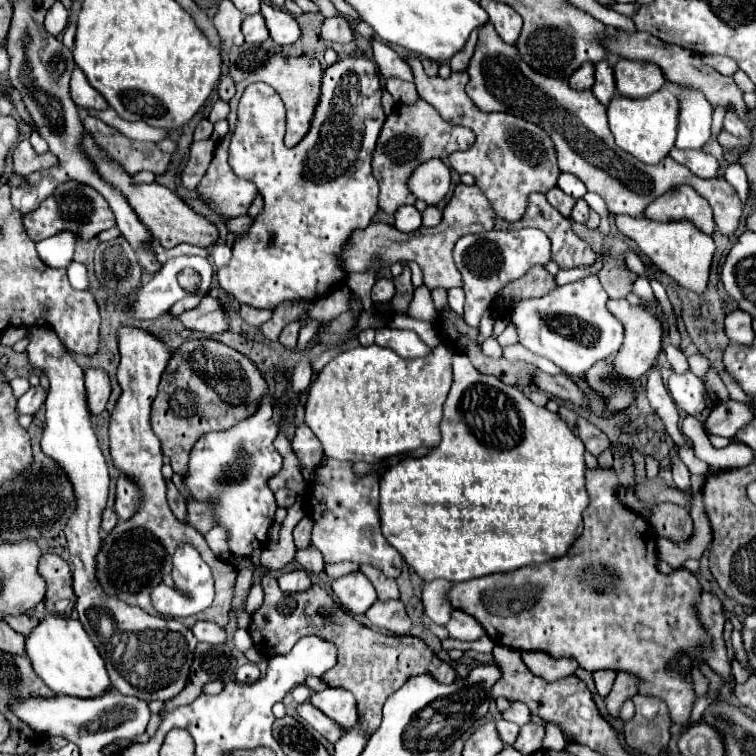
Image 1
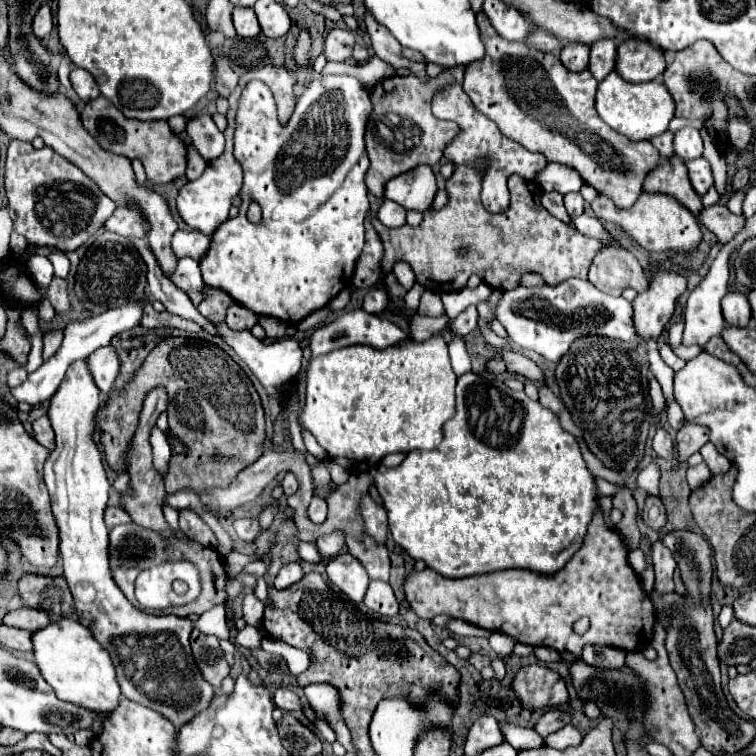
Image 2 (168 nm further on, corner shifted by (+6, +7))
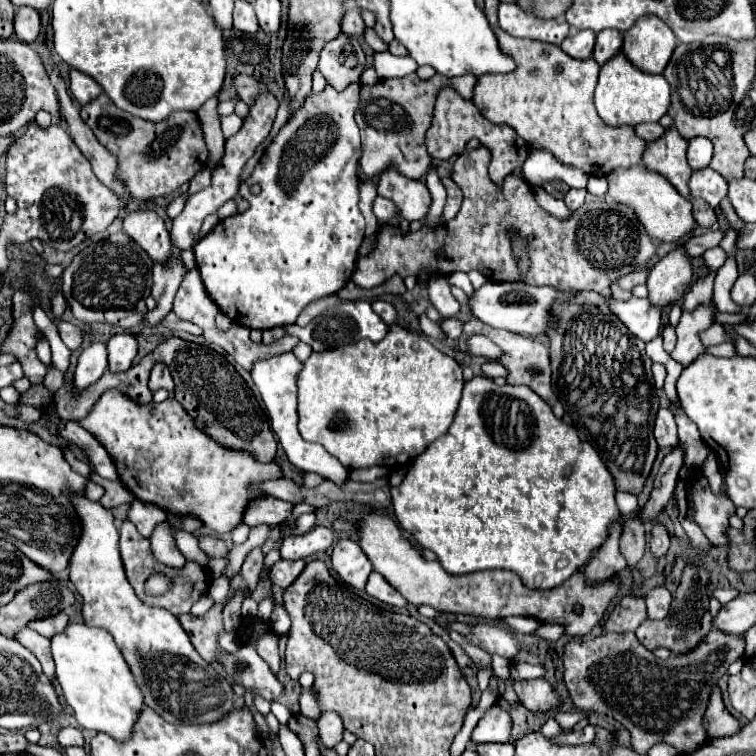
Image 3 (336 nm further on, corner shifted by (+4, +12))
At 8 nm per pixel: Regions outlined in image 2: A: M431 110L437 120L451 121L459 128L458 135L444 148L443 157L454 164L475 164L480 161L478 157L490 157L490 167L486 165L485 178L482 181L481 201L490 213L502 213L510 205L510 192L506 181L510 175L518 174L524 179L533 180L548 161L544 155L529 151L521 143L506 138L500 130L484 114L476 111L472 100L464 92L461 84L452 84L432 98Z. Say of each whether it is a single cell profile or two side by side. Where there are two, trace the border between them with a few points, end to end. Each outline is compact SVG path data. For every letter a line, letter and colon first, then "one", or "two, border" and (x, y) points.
A: one

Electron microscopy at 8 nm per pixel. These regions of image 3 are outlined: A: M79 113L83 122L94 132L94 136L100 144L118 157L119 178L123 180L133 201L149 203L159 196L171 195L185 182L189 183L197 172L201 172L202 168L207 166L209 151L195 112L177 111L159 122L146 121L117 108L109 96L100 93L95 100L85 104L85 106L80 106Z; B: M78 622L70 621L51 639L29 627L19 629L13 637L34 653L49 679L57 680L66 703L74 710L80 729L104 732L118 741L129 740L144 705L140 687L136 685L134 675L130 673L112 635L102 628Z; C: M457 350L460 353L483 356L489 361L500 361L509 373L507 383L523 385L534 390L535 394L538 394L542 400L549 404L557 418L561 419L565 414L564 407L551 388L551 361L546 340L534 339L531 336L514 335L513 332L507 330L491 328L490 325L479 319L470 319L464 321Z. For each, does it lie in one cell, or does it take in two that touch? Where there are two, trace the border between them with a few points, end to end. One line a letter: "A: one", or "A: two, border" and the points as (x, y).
A: one
B: two, border (51, 639), (50, 655), (54, 664), (55, 678)
C: two, border (467, 352), (464, 342), (473, 333), (480, 333), (500, 349), (502, 353), (498, 359)

